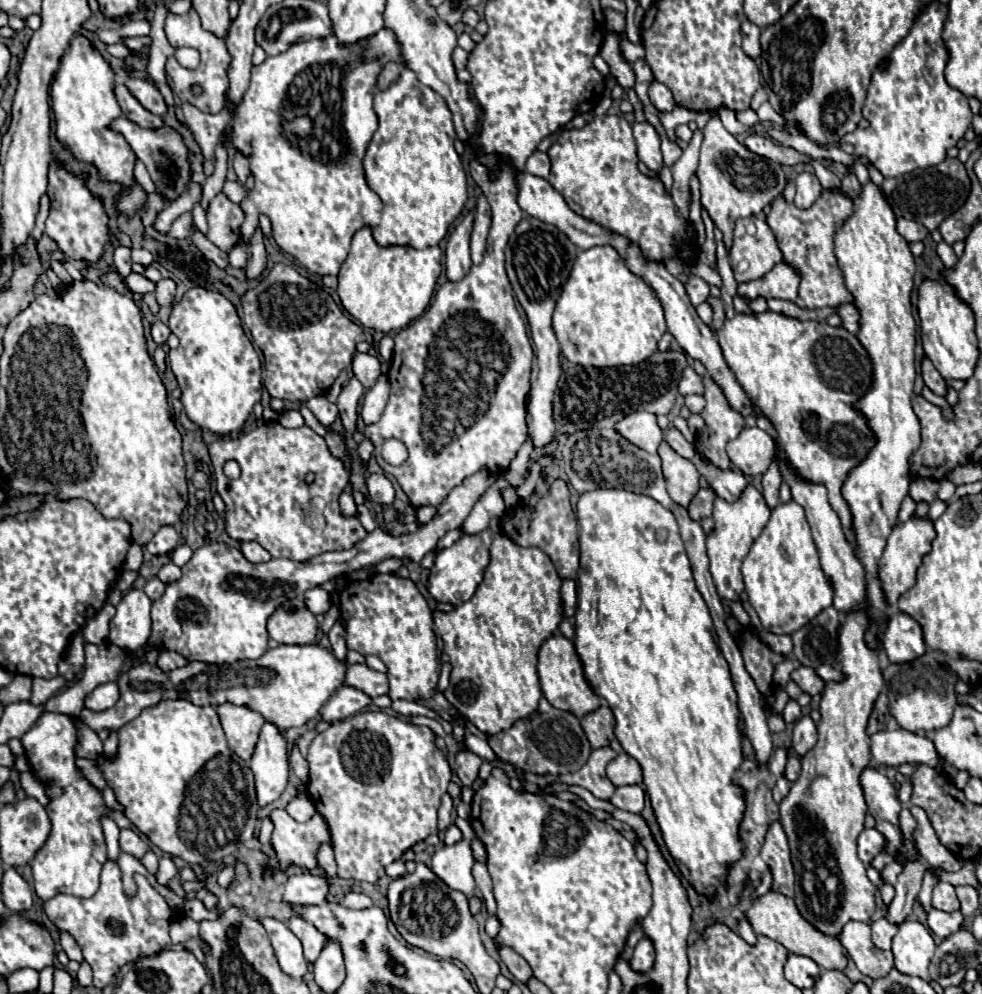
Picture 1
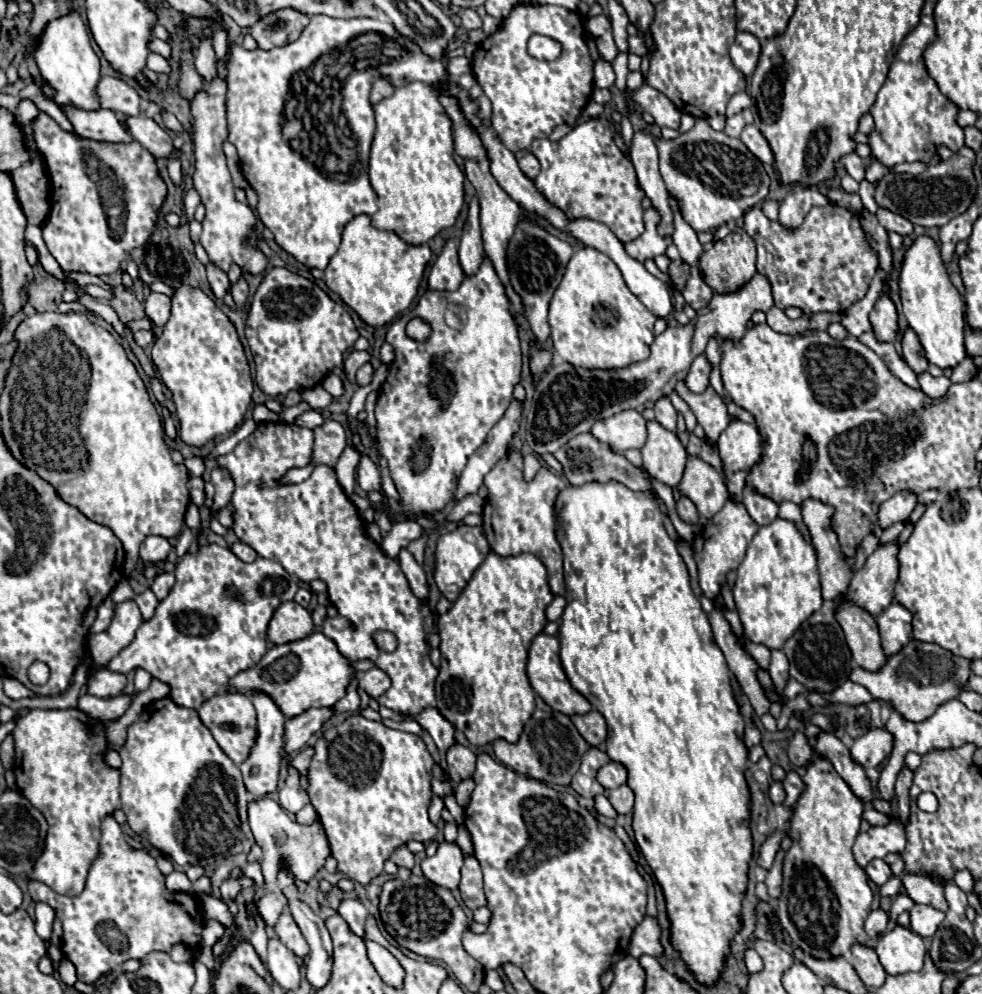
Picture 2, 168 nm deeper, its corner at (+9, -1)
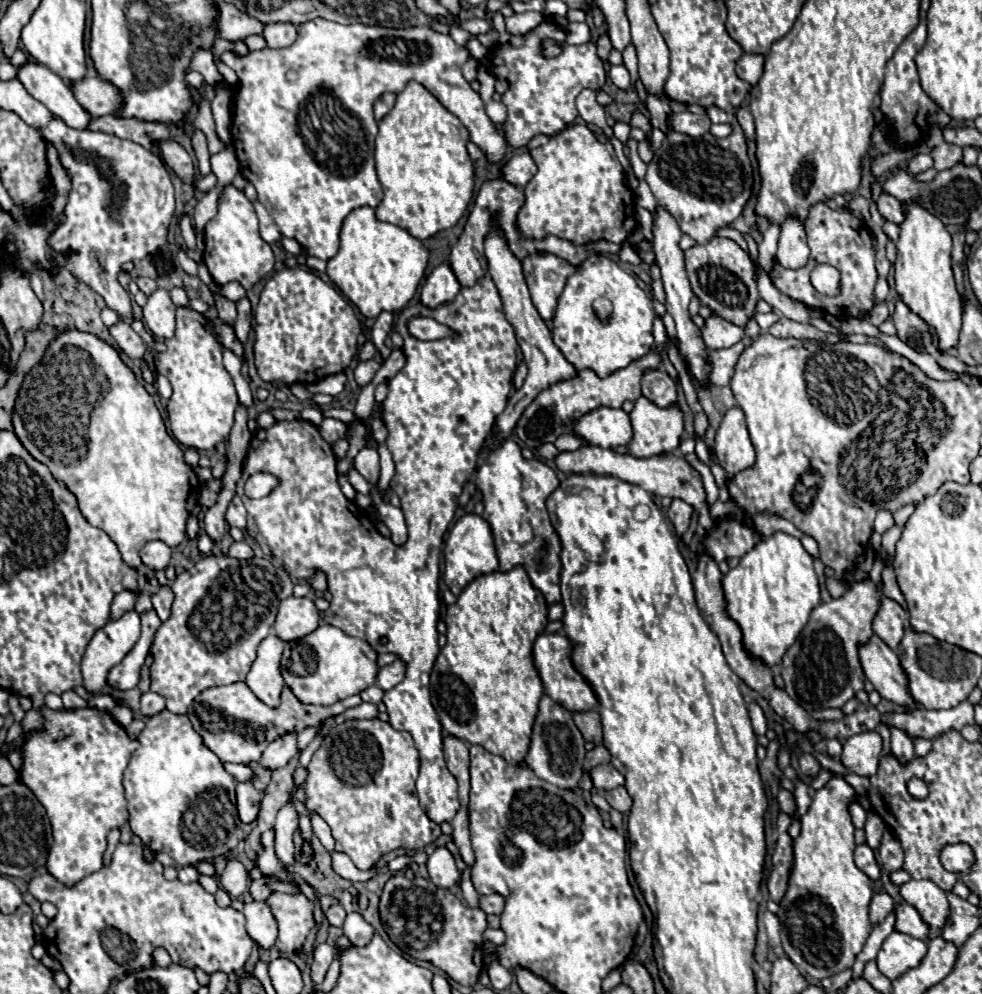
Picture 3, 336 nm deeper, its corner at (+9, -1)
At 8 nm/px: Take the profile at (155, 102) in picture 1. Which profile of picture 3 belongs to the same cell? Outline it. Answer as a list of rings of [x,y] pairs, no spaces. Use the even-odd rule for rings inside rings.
[[[86,76],[82,80],[76,80],[76,84],[70,84],[70,88],[78,104],[82,108],[88,108],[88,114],[92,118],[114,114],[122,104],[122,96],[118,88],[114,88],[110,82],[100,78]]]

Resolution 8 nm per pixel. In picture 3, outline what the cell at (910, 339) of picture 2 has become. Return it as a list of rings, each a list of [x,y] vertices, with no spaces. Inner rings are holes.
[[[898,296],[898,302],[896,302],[896,312],[892,316],[894,320],[894,326],[898,330],[898,338],[902,342],[906,342],[908,346],[912,346],[914,350],[918,352],[926,352],[926,344],[924,340],[930,338],[930,332],[928,332],[928,324],[924,324],[924,320],[920,320],[920,316],[916,316]]]

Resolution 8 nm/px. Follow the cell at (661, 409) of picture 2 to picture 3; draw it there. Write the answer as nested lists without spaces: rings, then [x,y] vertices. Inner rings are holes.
[[[656,368],[652,372],[644,372],[642,380],[642,394],[658,406],[670,406],[676,402],[676,382],[664,370]]]

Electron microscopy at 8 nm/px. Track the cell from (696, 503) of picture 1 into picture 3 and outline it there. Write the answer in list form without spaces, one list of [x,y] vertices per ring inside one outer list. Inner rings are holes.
[[[674,498],[672,504],[670,504],[670,508],[668,508],[668,512],[666,512],[666,516],[668,516],[668,520],[674,524],[676,536],[682,536],[682,534],[688,530],[688,526],[690,526],[692,506],[686,504],[684,500]]]

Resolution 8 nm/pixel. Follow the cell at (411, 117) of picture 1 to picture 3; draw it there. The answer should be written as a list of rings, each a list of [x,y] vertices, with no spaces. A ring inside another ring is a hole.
[[[408,82],[406,88],[398,94],[398,100],[396,100],[394,108],[384,116],[384,120],[378,126],[380,126],[380,132],[378,132],[378,138],[376,138],[376,172],[378,172],[378,180],[384,188],[384,198],[376,206],[376,218],[382,220],[382,222],[390,222],[390,224],[396,224],[396,226],[404,228],[406,232],[410,232],[418,240],[426,240],[426,238],[434,236],[436,232],[440,232],[440,230],[452,228],[464,216],[464,212],[468,208],[468,202],[472,200],[472,194],[474,194],[474,162],[472,162],[472,158],[466,150],[466,144],[468,144],[470,138],[468,138],[468,130],[464,128],[464,124],[460,124],[460,120],[454,114],[450,114],[422,84]]]

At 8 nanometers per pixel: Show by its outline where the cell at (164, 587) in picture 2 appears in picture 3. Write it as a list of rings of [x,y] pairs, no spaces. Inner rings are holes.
[[[162,586],[162,590],[158,594],[152,596],[152,604],[154,604],[154,610],[158,614],[158,618],[164,622],[168,620],[170,616],[170,606],[172,606],[172,600],[174,600],[174,594],[168,586]]]

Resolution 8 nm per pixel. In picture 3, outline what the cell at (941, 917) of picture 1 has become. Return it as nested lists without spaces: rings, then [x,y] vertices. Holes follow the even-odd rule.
[[[906,902],[898,904],[894,910],[894,916],[896,916],[896,930],[898,932],[908,934],[912,938],[920,938],[920,940],[928,938],[928,926],[924,924],[924,920],[916,912],[916,908],[912,908],[910,904],[906,904]]]

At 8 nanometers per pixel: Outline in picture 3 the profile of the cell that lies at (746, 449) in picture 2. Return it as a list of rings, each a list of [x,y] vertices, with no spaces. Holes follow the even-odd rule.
[[[728,408],[724,412],[722,424],[716,432],[714,452],[718,464],[728,472],[728,476],[734,476],[754,464],[756,452],[748,436],[744,412],[740,408]]]

